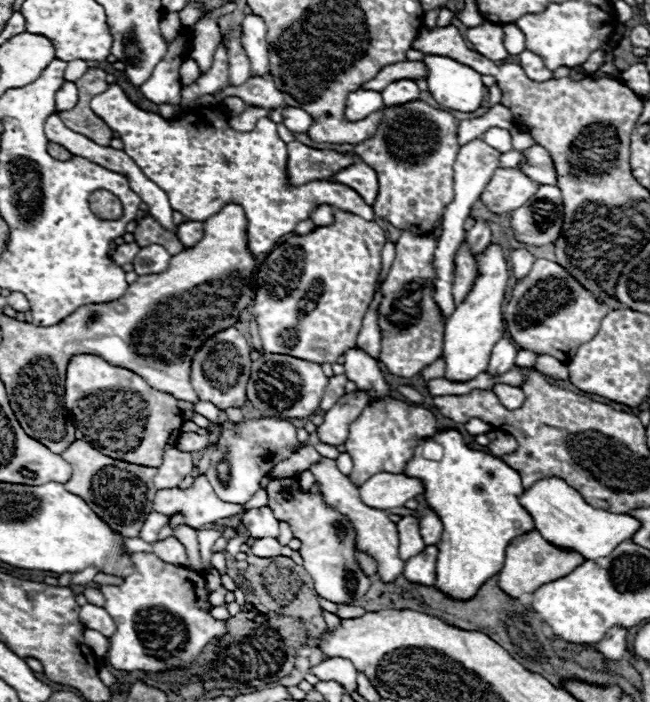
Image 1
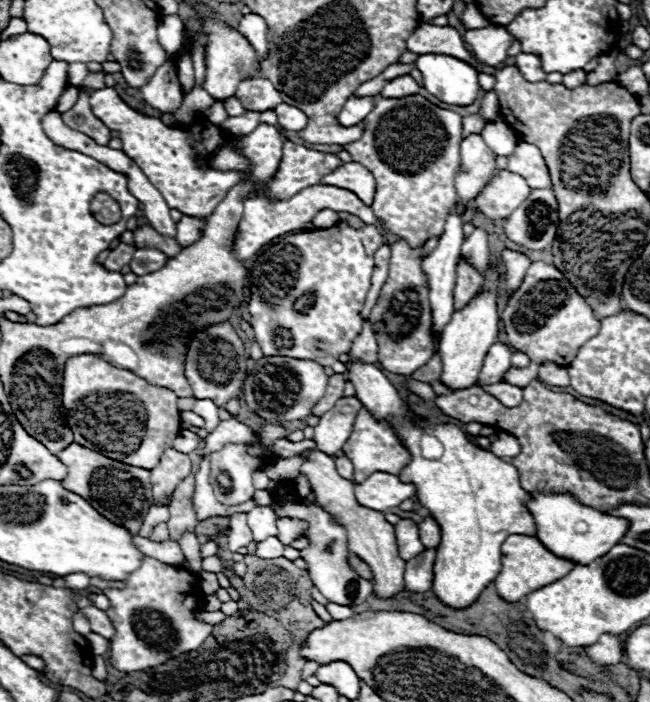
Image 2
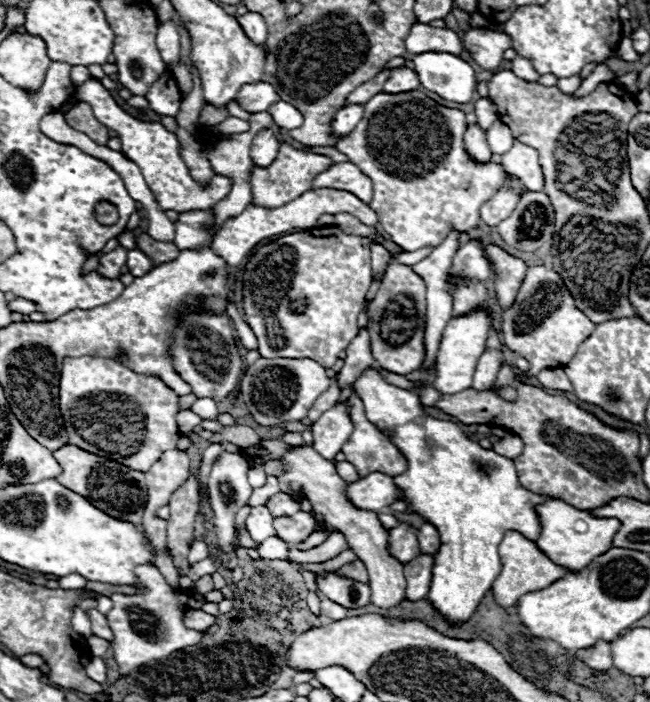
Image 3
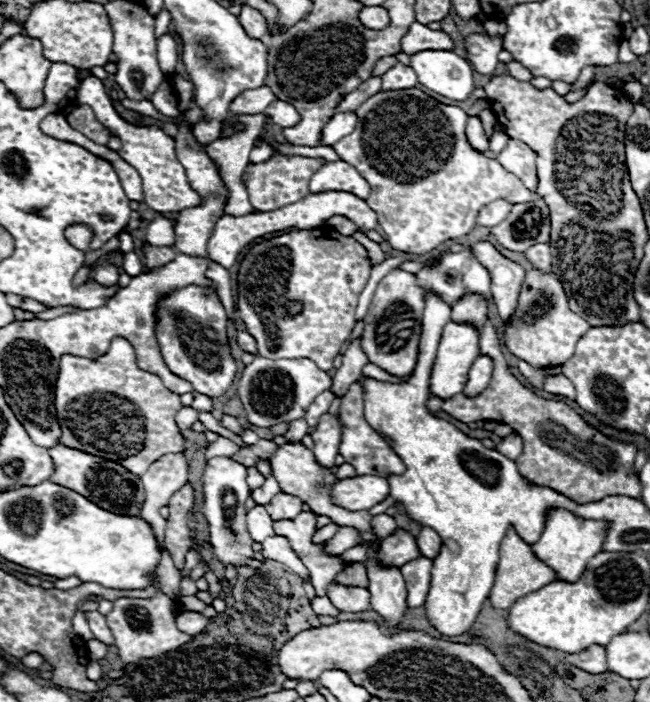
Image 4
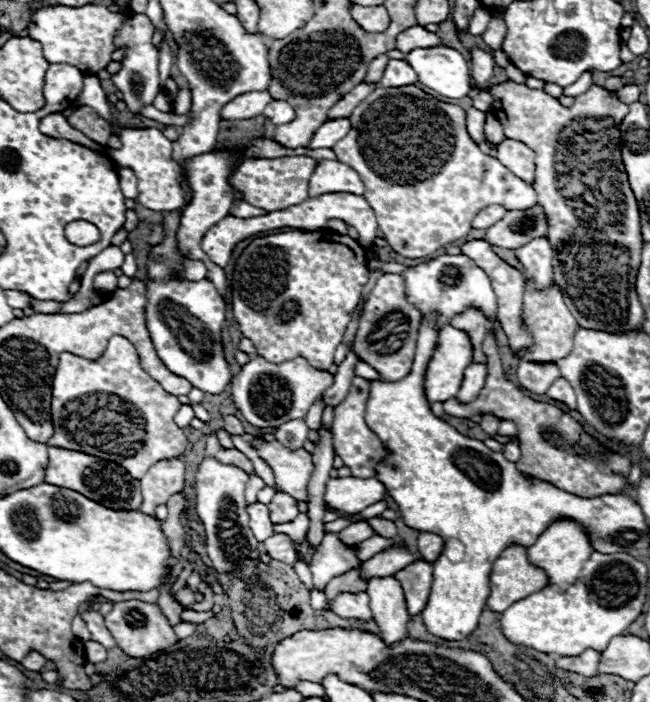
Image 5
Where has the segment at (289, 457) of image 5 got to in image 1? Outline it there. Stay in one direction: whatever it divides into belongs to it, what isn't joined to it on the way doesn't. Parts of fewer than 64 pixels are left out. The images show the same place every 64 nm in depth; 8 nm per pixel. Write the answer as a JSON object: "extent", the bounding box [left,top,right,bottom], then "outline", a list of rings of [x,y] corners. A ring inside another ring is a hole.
{"extent":[310,456,404,584],"outline":[[[322,456],[318,464],[310,466],[310,472],[314,474],[314,480],[320,486],[320,492],[322,492],[322,498],[326,500],[326,504],[330,504],[332,508],[338,508],[354,524],[354,532],[356,532],[354,548],[358,552],[366,552],[368,556],[374,556],[374,562],[378,564],[378,578],[384,584],[392,584],[404,572],[404,562],[398,556],[398,532],[396,532],[396,524],[390,522],[386,512],[376,510],[376,508],[368,508],[366,504],[362,504],[362,500],[358,496],[358,488],[350,482],[348,476],[344,476],[336,468],[334,460]]]}

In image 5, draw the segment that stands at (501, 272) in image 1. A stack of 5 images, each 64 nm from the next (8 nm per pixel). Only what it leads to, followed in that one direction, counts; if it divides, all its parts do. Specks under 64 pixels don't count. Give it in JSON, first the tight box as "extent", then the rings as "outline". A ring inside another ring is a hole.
{"extent":[424,326,472,404],"outline":[[[452,326],[442,328],[424,376],[424,396],[428,404],[446,402],[458,394],[462,372],[470,360],[472,344],[468,336]]]}

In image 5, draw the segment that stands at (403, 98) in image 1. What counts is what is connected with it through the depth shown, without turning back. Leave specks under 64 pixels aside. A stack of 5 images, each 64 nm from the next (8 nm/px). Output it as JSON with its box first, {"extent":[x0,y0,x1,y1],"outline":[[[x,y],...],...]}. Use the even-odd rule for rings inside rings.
{"extent":[380,58,418,88],"outline":[[[390,58],[388,60],[388,66],[382,74],[382,80],[380,80],[380,86],[382,88],[400,88],[400,86],[408,86],[408,84],[414,84],[418,78],[416,78],[416,72],[410,68],[410,64],[406,60],[396,60],[396,58]]]}

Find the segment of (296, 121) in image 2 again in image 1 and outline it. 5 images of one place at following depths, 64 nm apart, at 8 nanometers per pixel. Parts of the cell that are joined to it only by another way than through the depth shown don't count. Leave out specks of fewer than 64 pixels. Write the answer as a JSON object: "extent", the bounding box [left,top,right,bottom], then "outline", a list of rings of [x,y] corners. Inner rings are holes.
{"extent":[282,106,312,132],"outline":[[[282,106],[282,124],[290,130],[290,132],[306,132],[312,124],[312,116],[308,112],[304,112],[302,108],[294,108],[294,106]]]}

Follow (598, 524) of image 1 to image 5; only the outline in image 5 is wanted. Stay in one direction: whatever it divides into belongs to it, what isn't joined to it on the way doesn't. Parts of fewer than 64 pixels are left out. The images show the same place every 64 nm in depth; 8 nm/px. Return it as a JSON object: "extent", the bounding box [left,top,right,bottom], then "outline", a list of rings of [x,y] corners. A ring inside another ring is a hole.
{"extent":[526,520,594,590],"outline":[[[558,520],[554,524],[550,524],[550,528],[546,528],[546,532],[536,540],[536,544],[526,548],[528,552],[528,560],[530,564],[542,568],[548,576],[548,586],[558,586],[558,590],[566,590],[568,586],[572,586],[572,582],[576,582],[584,562],[588,560],[588,556],[594,552],[588,544],[588,536],[586,532],[572,520]]]}

